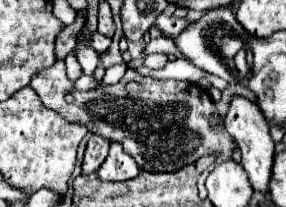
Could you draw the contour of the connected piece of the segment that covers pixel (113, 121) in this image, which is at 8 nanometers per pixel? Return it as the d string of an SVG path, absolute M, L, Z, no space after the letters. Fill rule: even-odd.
M59 60L51 68L39 72L29 86L39 94L41 102L47 108L59 112L67 122L83 124L89 132L123 144L123 148L137 160L139 168L147 172L175 172L207 154L219 154L217 164L231 160L235 140L227 136L223 128L223 118L229 110L229 102L233 100L233 96L245 96L247 100L257 102L255 94L247 86L241 86L237 82L231 82L223 90L223 98L219 102L213 102L211 96L193 82L157 80L151 76L141 76L131 68L127 68L125 76L117 84L91 92L79 92L73 84L75 82L65 74L65 62ZM131 80L141 82L143 92L127 92L125 84ZM67 94L71 94L75 102L67 102ZM213 114L219 114L221 118L221 124L217 128L211 126Z

